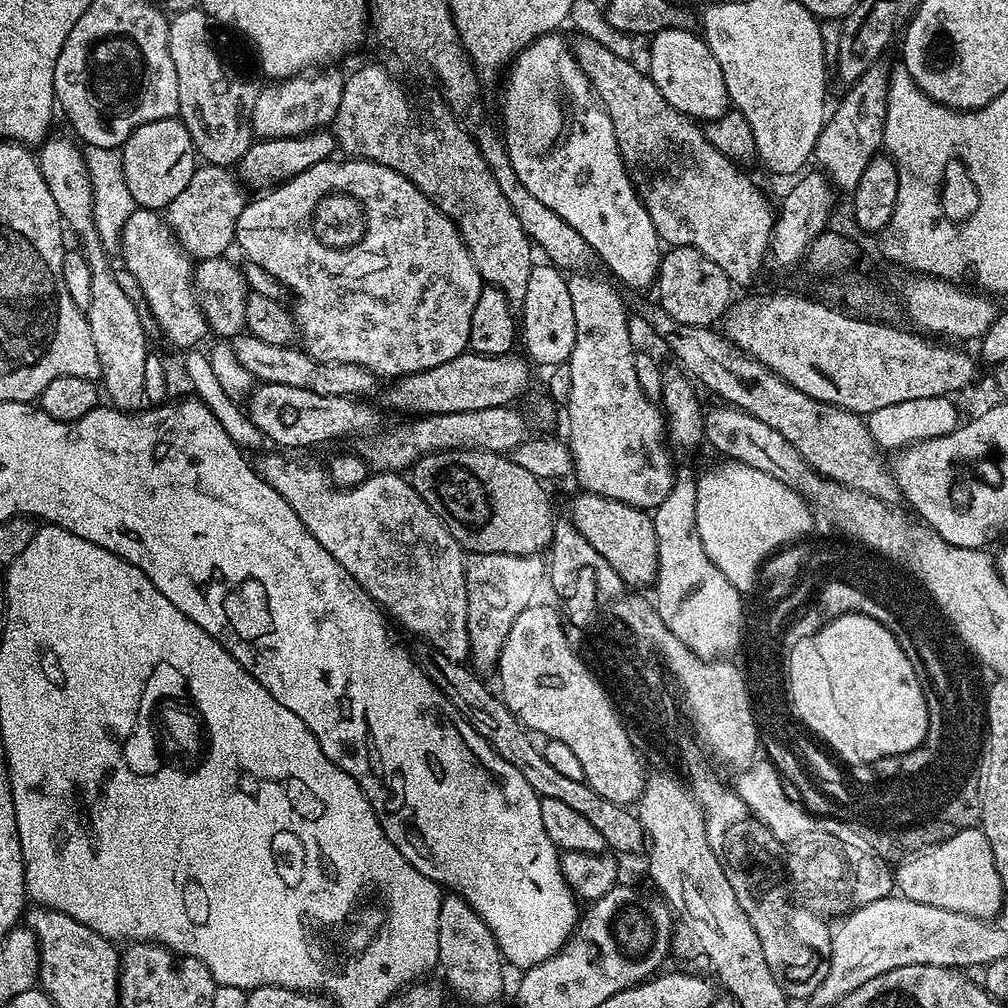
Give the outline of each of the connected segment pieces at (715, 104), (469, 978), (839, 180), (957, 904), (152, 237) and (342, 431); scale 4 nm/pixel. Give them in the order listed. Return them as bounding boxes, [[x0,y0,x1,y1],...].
[[646,28,730,122],[438,894,505,1004],[814,62,889,194],[894,826,1006,921],[118,207,209,350],[246,382,381,450]]

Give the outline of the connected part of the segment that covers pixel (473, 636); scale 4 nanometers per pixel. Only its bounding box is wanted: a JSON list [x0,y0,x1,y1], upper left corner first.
[464,552,546,669]

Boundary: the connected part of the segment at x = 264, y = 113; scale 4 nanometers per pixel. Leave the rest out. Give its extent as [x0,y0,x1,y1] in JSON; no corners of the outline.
[252,66,346,140]

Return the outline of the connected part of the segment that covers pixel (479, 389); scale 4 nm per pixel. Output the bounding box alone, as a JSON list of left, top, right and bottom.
[379,350,529,416]

